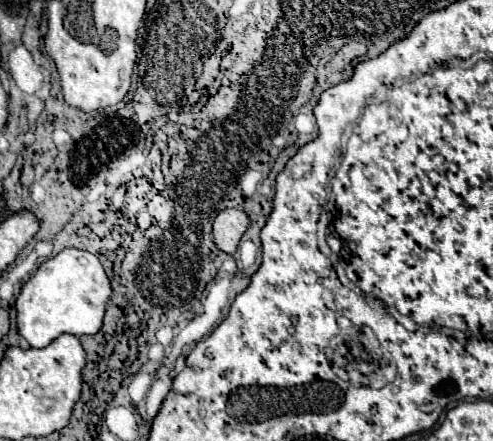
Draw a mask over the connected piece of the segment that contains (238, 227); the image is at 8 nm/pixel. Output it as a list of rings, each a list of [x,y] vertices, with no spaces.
[[[223,210],[221,214],[217,214],[215,222],[213,222],[213,240],[217,244],[217,248],[221,248],[227,254],[235,254],[237,244],[241,240],[241,236],[247,232],[249,228],[249,216],[243,210]]]

